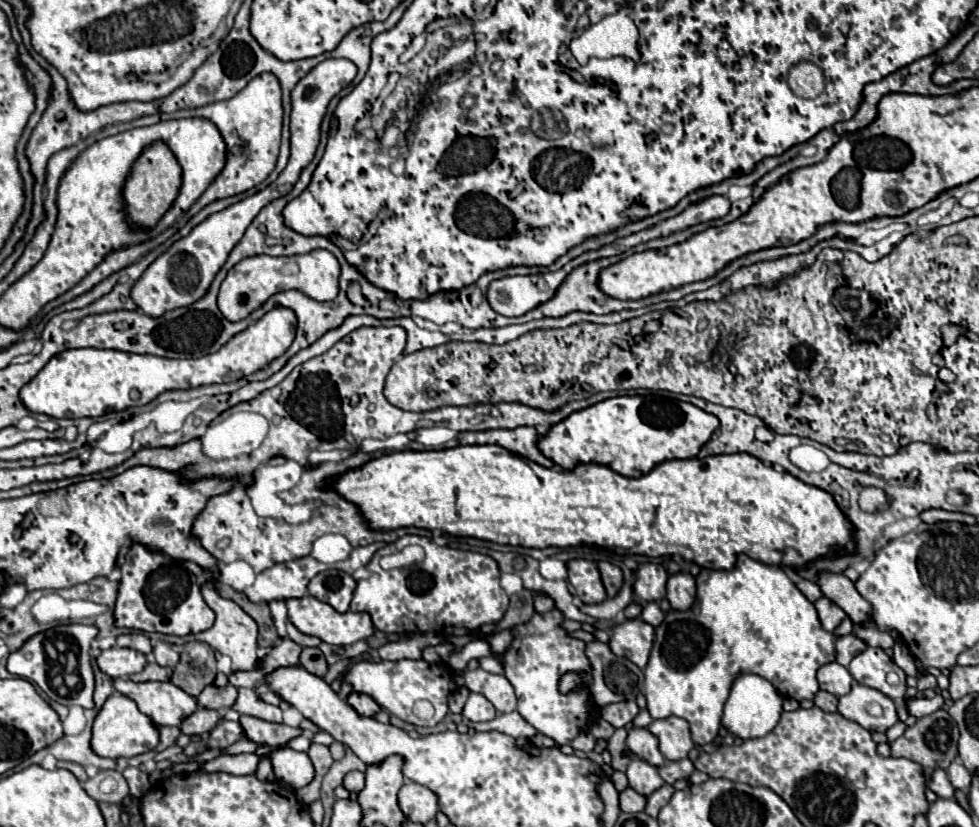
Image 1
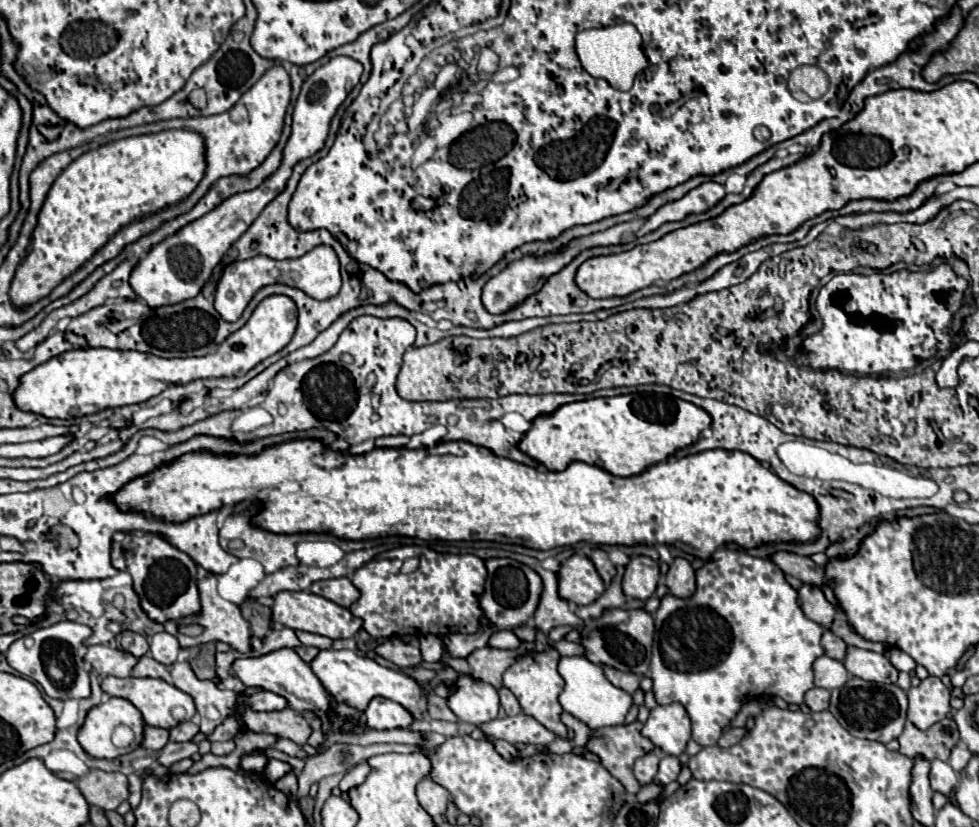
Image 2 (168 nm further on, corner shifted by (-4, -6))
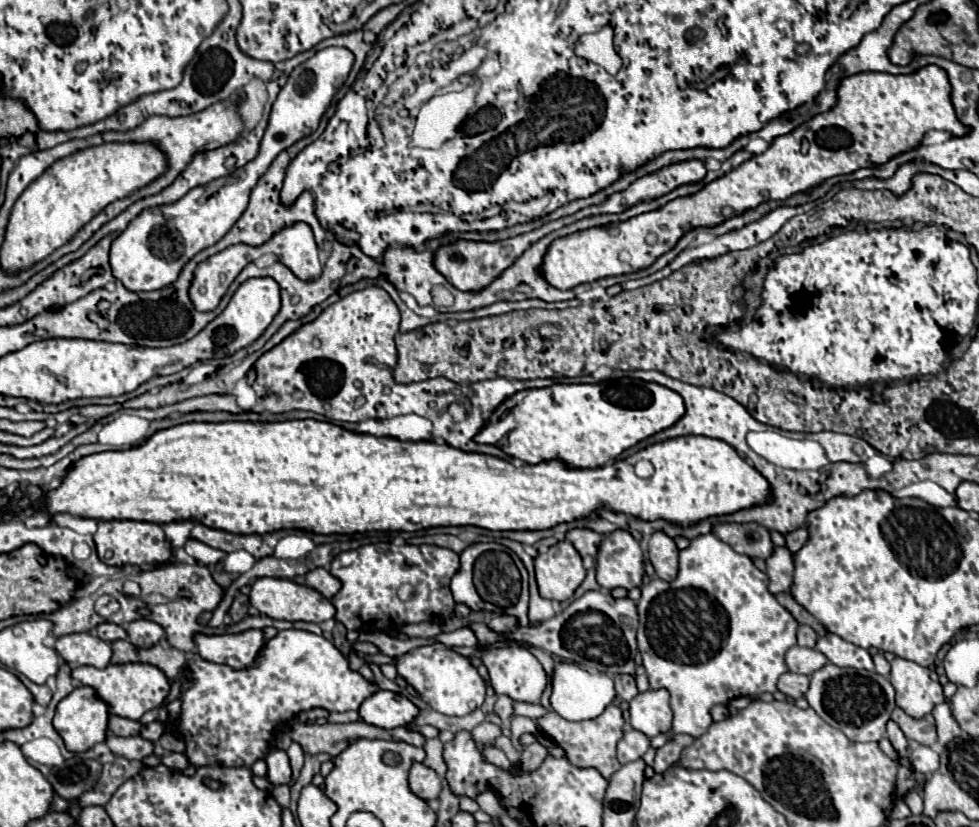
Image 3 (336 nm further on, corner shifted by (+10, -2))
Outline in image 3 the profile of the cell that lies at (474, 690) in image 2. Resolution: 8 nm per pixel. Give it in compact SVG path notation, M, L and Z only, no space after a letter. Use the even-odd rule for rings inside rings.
M428 645L428 647L418 647L402 657L396 659L398 675L402 675L408 685L412 685L422 701L426 701L432 709L444 715L452 717L464 717L478 709L484 703L486 697L486 685L478 671L470 665L470 661L454 651L450 651L446 645Z

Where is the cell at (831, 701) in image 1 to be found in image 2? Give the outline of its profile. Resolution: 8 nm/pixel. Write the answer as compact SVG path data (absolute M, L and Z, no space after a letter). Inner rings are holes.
M812 687L804 695L804 703L812 711L824 711L824 709L828 709L828 695L830 695L830 691L826 691L822 687Z

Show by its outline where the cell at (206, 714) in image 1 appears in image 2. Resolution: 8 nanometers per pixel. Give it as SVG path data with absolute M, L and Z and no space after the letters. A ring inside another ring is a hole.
M184 721L184 723L178 723L176 727L168 729L170 741L178 741L178 743L190 741L198 731L200 731L200 729L198 729L198 725L196 725L194 721Z

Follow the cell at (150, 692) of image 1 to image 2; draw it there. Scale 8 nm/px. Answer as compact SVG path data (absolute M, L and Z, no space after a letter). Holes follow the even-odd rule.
M104 677L102 683L100 683L102 691L108 693L110 697L122 697L122 699L128 699L140 713L142 713L142 719L146 725L154 725L154 727L162 727L162 729L168 729L168 727L174 727L178 721L172 717L172 709L174 707L182 707L186 711L184 715L184 721L190 721L196 713L196 705L192 701L192 697L184 691L180 691L178 687L166 683L164 679L152 679L152 677L124 677L124 679L118 679L118 677Z

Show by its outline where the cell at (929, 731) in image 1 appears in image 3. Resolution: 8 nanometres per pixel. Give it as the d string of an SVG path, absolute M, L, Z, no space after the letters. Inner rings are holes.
M896 707L892 711L892 719L894 723L898 723L898 727L902 729L908 741L916 741L926 747L930 747L936 741L936 723L932 715L926 715L922 719L912 719L902 709Z

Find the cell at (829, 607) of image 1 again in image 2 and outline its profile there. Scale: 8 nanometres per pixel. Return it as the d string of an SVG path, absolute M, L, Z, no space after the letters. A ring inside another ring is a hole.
M802 583L802 587L798 589L798 599L800 599L802 611L808 619L812 619L812 621L820 623L822 627L830 629L830 623L836 615L836 609L834 609L832 603L826 601L824 593L818 587Z

